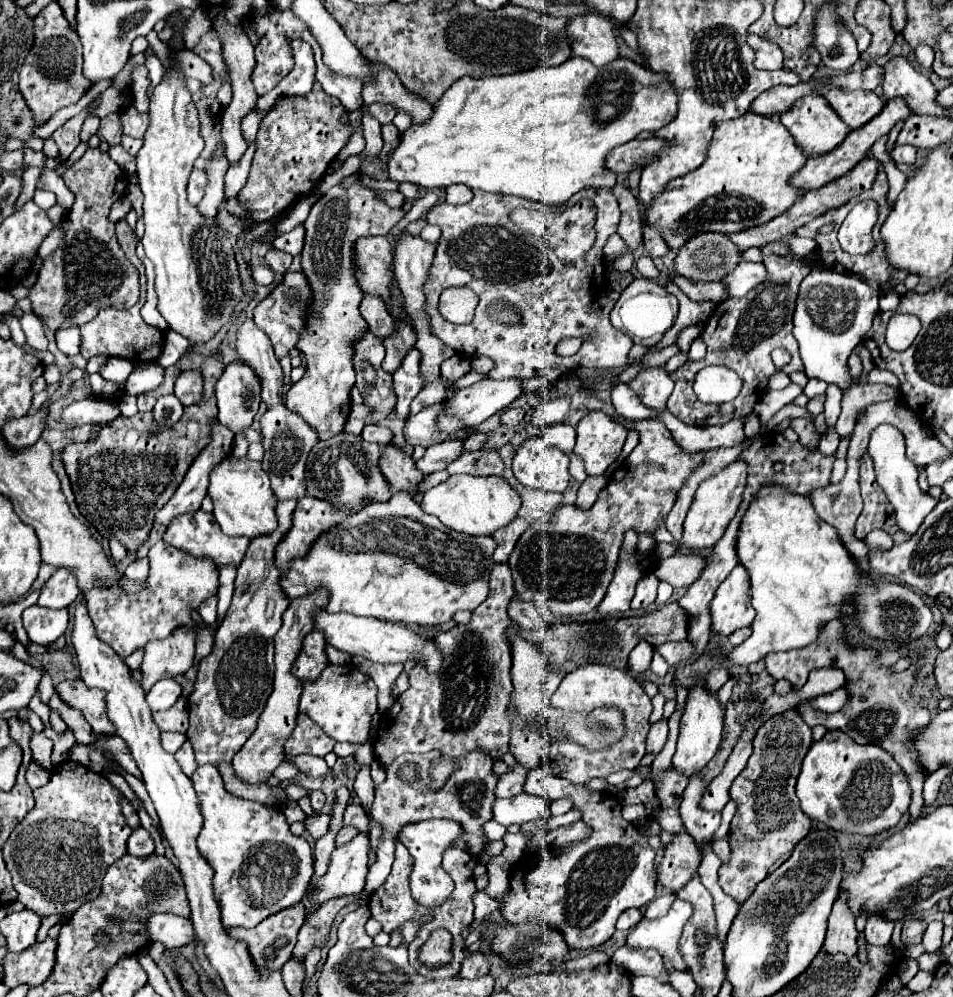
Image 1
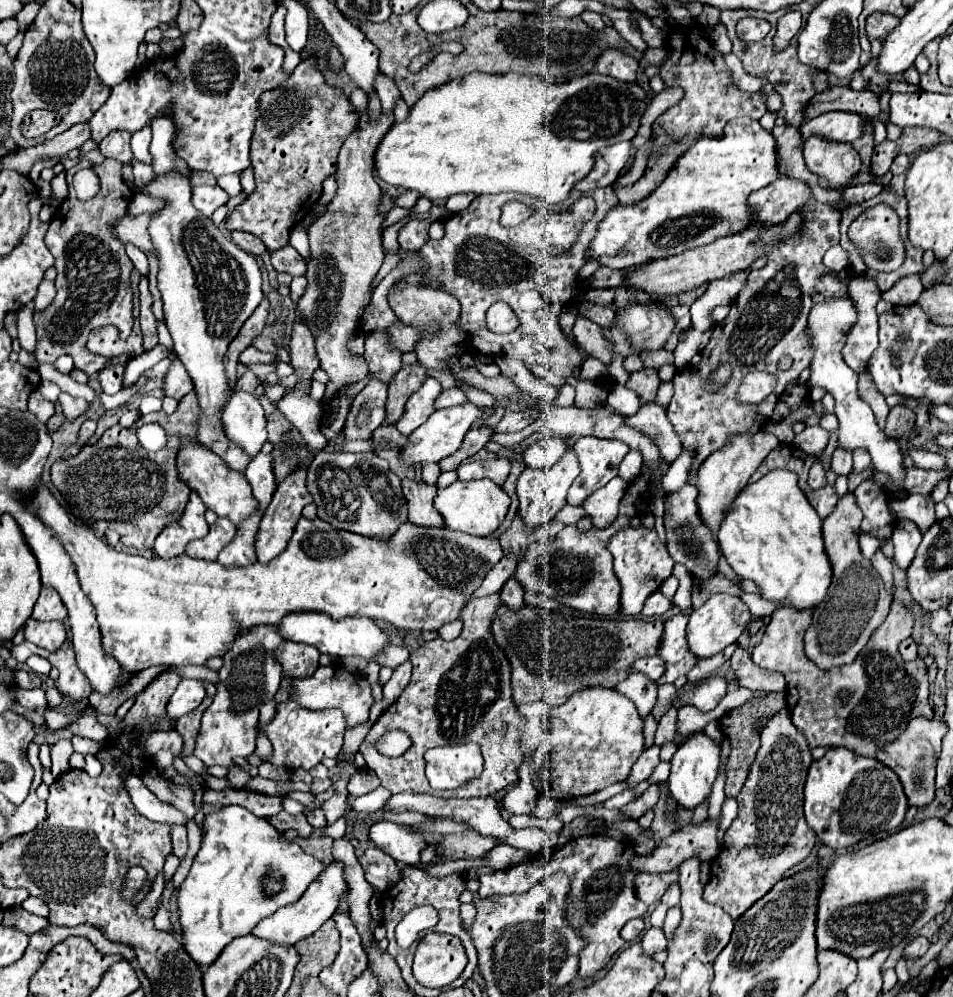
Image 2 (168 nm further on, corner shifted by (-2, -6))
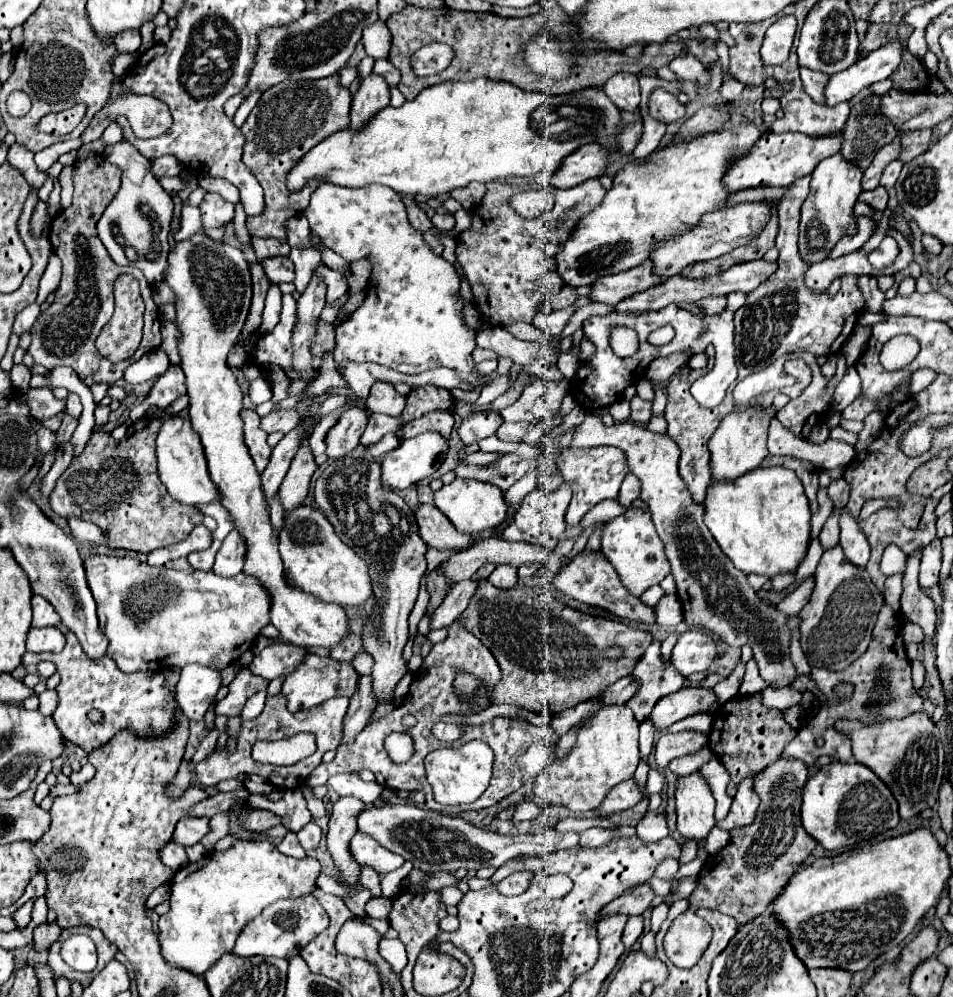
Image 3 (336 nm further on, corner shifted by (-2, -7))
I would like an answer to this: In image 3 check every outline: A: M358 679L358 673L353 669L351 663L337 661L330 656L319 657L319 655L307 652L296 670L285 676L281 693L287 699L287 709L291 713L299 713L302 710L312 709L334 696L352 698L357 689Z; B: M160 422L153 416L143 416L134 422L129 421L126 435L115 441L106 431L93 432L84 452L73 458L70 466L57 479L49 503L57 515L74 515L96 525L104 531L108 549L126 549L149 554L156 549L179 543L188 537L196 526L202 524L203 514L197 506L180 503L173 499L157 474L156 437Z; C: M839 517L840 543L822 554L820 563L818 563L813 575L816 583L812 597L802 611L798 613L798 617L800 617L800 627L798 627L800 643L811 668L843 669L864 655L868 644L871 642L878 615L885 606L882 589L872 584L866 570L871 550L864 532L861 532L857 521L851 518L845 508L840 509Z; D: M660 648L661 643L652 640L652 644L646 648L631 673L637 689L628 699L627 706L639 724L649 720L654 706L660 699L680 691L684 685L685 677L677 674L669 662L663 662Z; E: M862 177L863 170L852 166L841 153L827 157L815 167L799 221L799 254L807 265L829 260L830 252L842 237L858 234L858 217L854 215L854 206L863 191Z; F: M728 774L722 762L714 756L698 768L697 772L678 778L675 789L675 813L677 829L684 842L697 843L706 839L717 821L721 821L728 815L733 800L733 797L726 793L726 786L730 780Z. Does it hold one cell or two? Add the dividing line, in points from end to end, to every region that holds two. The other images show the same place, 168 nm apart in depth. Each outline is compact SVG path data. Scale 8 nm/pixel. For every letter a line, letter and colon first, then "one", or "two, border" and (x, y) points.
A: one
B: one
C: two, border (839, 543), (843, 554), (853, 564), (865, 569)
D: one
E: one
F: two, border (696, 772), (704, 779), (711, 792), (714, 800), (714, 819), (716, 821)

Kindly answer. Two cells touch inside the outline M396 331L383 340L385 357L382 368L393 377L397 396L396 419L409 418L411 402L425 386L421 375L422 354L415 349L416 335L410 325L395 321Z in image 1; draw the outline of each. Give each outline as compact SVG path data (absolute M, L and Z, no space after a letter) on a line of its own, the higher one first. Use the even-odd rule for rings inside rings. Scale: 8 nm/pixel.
M395 321L396 331L390 337L383 340L385 357L382 368L392 375L402 364L402 360L410 349L415 349L416 335L410 325L402 321Z
M410 349L402 364L392 374L394 393L397 396L396 419L406 421L409 418L411 402L425 386L421 375L422 354Z

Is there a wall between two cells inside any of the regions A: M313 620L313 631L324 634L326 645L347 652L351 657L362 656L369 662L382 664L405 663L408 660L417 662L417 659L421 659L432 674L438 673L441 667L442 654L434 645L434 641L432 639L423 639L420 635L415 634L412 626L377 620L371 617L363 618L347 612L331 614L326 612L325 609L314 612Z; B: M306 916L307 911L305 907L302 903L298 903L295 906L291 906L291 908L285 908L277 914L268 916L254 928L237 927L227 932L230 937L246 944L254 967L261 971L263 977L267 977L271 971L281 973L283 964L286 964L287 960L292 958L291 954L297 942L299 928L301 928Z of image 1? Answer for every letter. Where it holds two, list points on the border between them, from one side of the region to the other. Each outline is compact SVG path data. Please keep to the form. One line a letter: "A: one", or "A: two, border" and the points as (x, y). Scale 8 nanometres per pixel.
A: one
B: one

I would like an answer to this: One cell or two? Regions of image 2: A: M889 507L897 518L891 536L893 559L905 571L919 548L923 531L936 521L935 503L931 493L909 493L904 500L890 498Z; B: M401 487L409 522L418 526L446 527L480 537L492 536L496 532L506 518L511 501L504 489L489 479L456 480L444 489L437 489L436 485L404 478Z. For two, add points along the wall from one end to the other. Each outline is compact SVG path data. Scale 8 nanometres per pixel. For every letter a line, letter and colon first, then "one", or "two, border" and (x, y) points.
A: two, border (897, 520), (903, 517), (911, 519), (922, 531)
B: two, border (437, 489), (432, 505), (445, 526)

